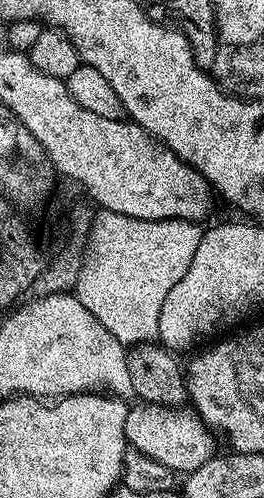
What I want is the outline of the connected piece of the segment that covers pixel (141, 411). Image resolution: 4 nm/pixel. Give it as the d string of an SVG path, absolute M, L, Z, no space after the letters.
M133 403L126 414L124 439L131 451L160 462L174 474L198 470L198 466L210 462L210 458L218 452L217 437L212 429L205 424L199 413L188 406L164 408L160 404Z

